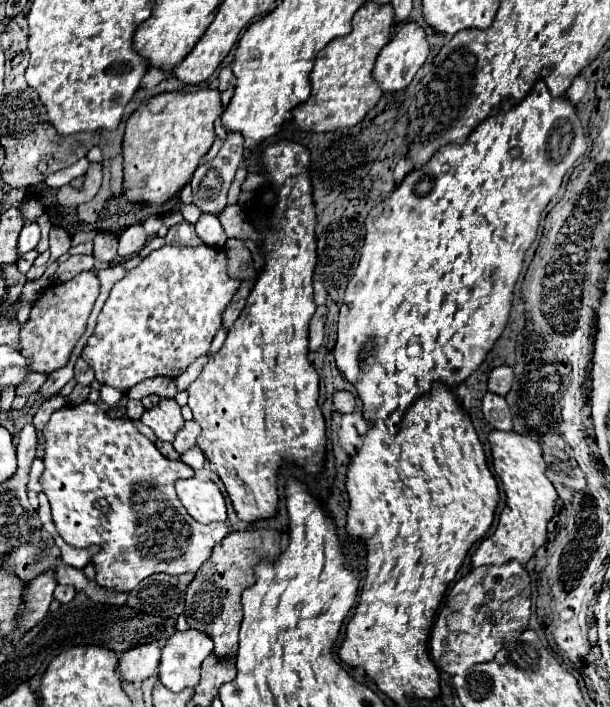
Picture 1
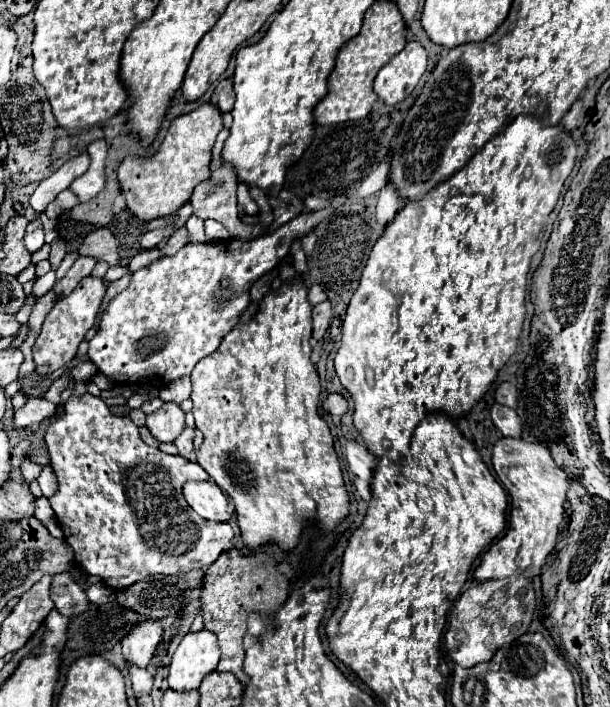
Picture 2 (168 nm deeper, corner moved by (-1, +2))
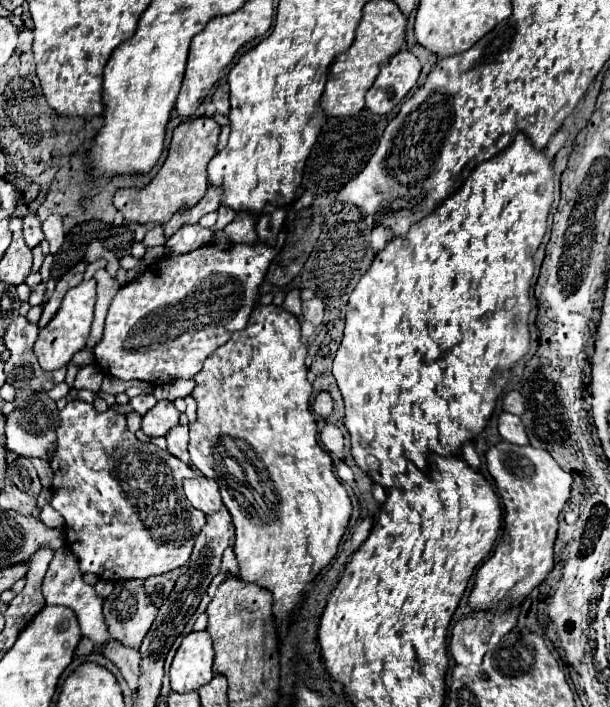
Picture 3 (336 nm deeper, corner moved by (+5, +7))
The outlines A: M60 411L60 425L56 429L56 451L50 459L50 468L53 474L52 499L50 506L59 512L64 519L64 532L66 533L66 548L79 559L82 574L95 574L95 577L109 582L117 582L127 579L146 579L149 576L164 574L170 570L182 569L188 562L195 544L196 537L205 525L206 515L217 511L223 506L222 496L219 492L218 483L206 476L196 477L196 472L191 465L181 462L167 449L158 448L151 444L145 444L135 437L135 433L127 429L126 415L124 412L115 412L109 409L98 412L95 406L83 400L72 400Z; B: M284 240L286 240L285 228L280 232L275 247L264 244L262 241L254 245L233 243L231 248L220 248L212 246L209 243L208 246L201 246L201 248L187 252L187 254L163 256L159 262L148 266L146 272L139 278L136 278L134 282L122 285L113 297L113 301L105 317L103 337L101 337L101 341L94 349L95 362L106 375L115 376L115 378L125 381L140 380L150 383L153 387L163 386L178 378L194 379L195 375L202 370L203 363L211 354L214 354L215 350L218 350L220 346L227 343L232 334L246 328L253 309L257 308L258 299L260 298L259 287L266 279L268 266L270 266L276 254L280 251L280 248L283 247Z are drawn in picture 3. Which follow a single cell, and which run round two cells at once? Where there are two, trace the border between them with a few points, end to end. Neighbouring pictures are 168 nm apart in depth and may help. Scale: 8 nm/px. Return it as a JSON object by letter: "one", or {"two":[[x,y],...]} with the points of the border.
{"A":{"two":[[195,477],[187,478],[182,483],[183,495],[195,508],[202,511],[205,515]]},"B":"one"}

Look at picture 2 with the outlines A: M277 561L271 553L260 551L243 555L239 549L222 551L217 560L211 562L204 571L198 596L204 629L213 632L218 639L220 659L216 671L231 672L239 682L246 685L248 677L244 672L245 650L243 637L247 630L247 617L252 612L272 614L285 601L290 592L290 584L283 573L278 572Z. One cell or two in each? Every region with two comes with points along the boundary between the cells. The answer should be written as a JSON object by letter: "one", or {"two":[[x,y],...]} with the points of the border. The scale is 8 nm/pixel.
{"A":"one"}

